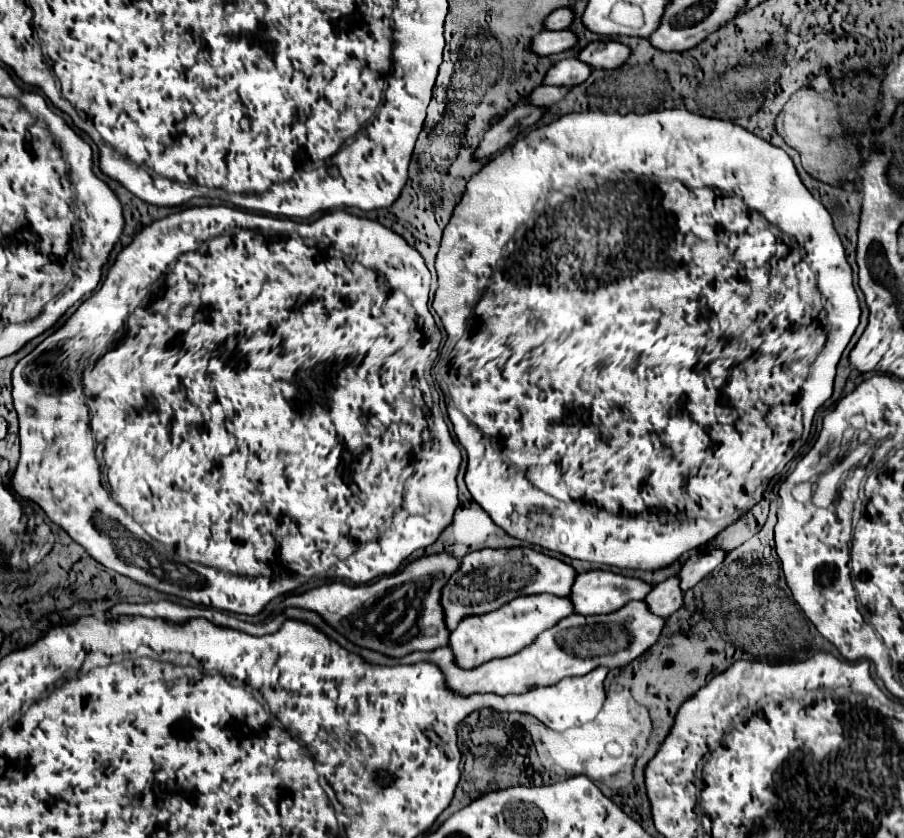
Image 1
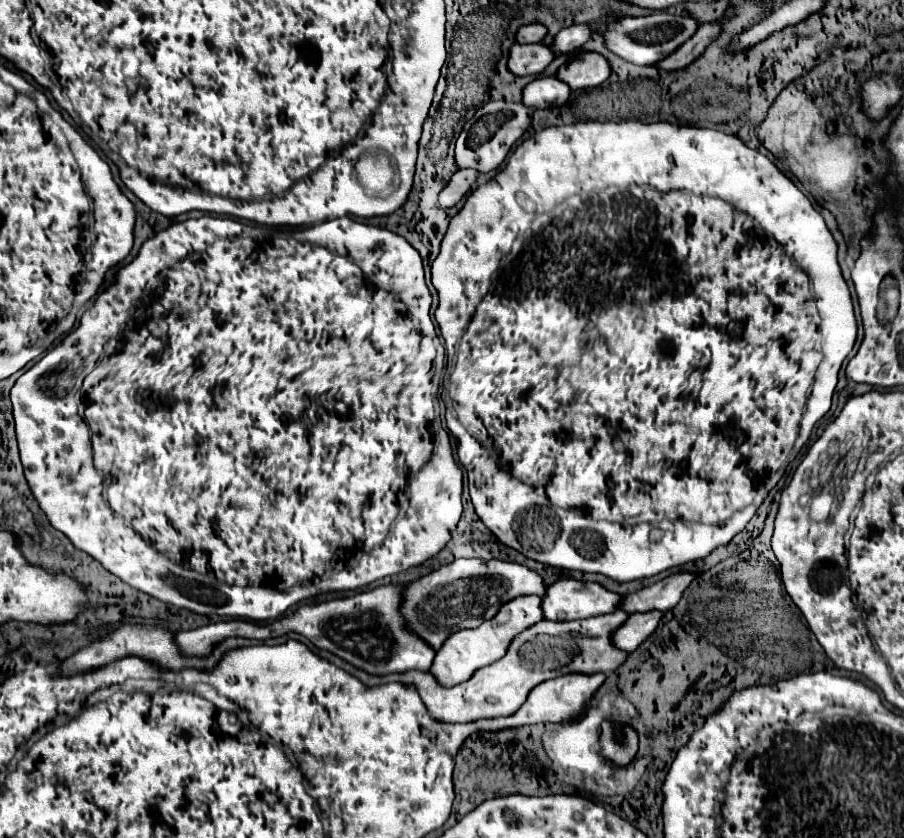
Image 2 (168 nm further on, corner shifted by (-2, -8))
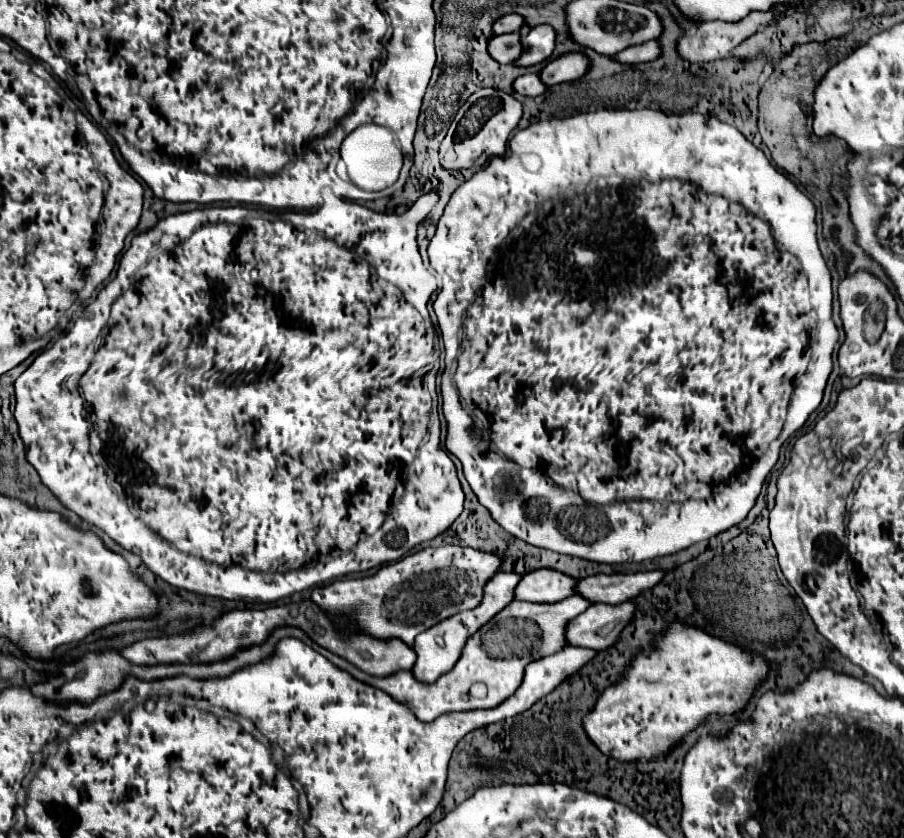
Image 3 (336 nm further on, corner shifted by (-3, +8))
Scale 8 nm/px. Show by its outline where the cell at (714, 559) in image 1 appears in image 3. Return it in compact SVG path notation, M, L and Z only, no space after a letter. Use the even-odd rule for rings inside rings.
M664 570L636 572L636 574L596 574L582 578L578 584L578 594L604 604L622 604L640 596L646 590L652 590L664 580Z

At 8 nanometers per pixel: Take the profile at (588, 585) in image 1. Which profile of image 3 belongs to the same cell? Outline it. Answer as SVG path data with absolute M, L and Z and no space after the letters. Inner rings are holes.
M540 568L536 572L524 574L524 580L516 588L516 600L554 604L574 596L578 582L580 580L552 568Z

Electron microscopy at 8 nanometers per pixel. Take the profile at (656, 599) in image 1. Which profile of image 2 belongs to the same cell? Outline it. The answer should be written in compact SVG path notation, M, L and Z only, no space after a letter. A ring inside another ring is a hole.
M641 612L641 614L631 614L619 630L611 634L611 644L623 652L633 652L647 636L653 634L661 620L661 612Z

